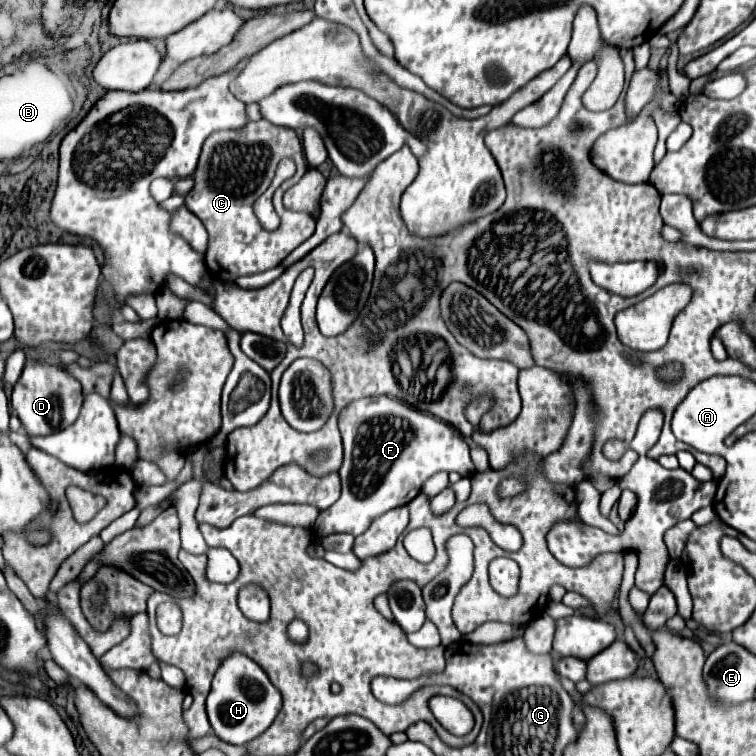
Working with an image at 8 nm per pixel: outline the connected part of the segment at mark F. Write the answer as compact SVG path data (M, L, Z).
M360 398L340 412L338 426L344 440L344 464L340 468L342 496L334 506L320 512L314 524L314 532L320 536L338 532L360 536L372 520L414 500L424 480L440 470L454 470L462 476L474 474L468 444L450 424L408 408L408 404L396 398Z

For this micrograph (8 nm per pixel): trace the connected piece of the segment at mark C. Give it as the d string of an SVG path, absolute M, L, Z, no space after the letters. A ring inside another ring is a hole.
M266 120L248 122L242 130L214 132L204 142L196 172L192 174L194 186L186 194L184 204L208 230L206 268L212 280L234 282L238 276L250 276L276 268L296 246L314 234L316 220L308 214L296 216L296 222L284 220L280 228L268 232L260 226L252 212L252 204L272 182L272 156L276 154L276 160L292 158L294 162L300 162L300 178L308 170L296 132L292 128L274 126Z

